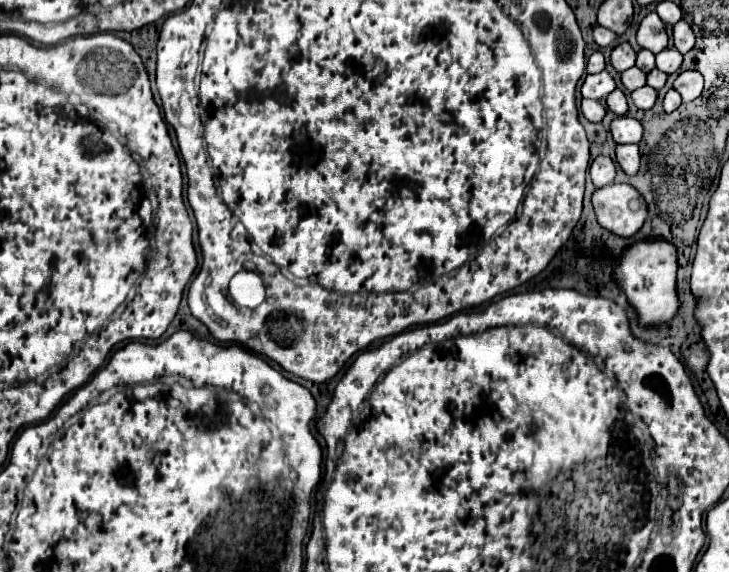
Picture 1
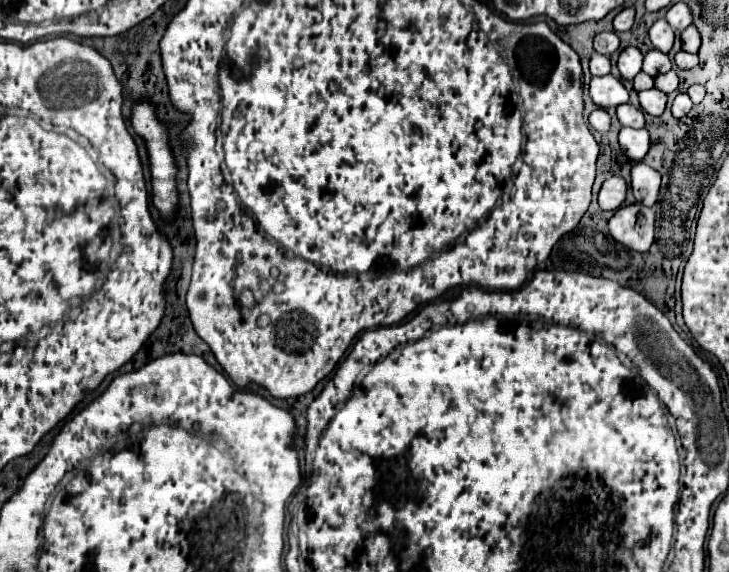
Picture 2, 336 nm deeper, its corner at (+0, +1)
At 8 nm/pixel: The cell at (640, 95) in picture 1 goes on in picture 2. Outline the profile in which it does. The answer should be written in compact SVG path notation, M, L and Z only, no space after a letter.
M652 87L652 89L640 91L638 97L640 97L640 107L642 107L644 113L648 113L648 115L662 115L662 111L666 107L666 95L662 91Z

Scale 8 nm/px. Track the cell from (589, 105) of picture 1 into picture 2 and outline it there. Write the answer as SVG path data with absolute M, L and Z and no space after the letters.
M604 109L592 111L592 113L590 113L590 125L592 125L596 131L606 133L608 127L610 127L610 117L608 117L608 113L606 113Z

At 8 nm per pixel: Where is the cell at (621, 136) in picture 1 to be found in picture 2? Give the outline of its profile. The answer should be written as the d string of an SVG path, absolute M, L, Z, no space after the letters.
M622 127L620 135L618 135L618 143L620 143L620 149L622 149L632 161L644 159L644 155L646 155L648 149L650 149L650 139L648 139L648 131L646 131L646 129Z

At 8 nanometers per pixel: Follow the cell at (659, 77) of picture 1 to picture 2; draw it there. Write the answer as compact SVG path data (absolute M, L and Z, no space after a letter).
M672 69L670 73L662 73L662 75L658 75L656 79L654 79L654 87L656 89L660 89L660 91L664 91L664 93L672 93L672 91L676 91L676 87L678 87L678 75L676 75L676 71Z

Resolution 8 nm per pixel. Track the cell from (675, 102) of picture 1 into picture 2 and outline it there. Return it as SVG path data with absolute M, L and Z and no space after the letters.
M678 93L674 103L672 103L672 115L676 119L682 119L684 115L688 115L688 111L692 109L692 101L688 97L688 93Z

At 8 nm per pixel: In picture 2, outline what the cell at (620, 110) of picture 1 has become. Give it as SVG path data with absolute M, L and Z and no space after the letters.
M630 103L618 105L616 113L618 113L618 119L624 127L634 127L634 129L644 127L644 113L640 109L636 109L634 105L630 105Z

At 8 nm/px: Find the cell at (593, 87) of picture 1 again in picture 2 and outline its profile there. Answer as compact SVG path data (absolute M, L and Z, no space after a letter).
M604 75L604 77L590 79L590 97L598 107L608 109L626 103L628 91L620 83L620 79L616 79L614 75Z

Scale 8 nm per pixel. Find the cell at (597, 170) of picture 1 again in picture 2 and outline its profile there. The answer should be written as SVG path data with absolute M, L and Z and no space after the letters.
M612 175L610 179L606 179L602 183L602 189L600 189L600 195L598 195L600 207L604 211L618 209L626 199L626 191L628 191L626 181L622 177L618 177L618 175Z

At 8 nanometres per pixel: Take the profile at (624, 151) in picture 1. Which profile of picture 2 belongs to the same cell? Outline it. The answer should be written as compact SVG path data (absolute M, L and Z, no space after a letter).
M636 161L630 171L630 187L632 187L632 193L638 203L652 207L658 199L660 175L654 169L650 169L648 165L644 165L642 161Z

